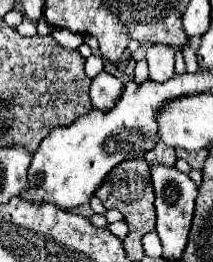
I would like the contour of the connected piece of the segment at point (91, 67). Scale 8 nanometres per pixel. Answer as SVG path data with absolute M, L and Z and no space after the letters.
M89 56L87 62L85 62L85 72L87 72L87 76L89 76L89 78L95 78L101 70L103 70L103 62L101 62L101 58L97 58L97 56Z

